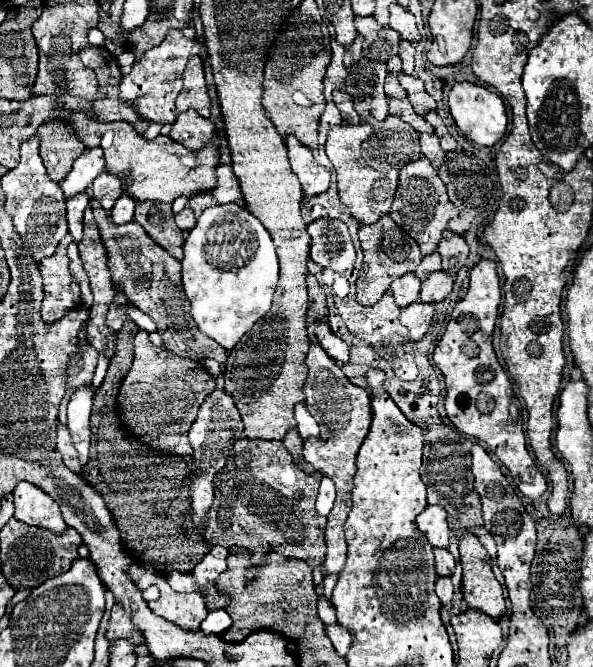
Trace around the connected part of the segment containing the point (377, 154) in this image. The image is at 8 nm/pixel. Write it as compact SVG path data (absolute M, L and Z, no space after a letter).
M356 101L354 107L356 113L372 125L372 135L362 143L362 157L372 169L384 173L390 169L398 171L406 163L422 157L418 143L420 135L410 125L404 125L402 119L388 115L378 123L362 101Z

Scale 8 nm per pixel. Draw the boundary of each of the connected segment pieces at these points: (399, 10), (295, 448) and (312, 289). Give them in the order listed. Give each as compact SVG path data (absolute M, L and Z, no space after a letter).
M392 3L392 5L390 5L390 23L388 23L388 25L390 25L394 31L398 31L398 33L402 35L402 39L412 37L410 41L416 41L414 37L418 37L418 41L420 41L420 33L418 33L418 29L416 29L414 15L412 15L408 9L400 7L398 3Z
M296 429L288 431L286 437L282 439L282 443L284 443L284 447L290 451L290 455L294 457L296 467L300 467L300 469L304 469L304 471L308 471L308 473L314 473L314 467L308 465L308 463L302 459L302 437L298 435Z
M308 273L306 277L308 283L308 297L310 297L310 305L308 305L308 323L316 323L318 319L322 319L324 315L328 315L328 307L326 307L326 297L316 281L316 277L312 273Z

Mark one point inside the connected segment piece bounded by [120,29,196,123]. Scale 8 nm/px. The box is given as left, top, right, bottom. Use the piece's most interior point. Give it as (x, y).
(152, 85)

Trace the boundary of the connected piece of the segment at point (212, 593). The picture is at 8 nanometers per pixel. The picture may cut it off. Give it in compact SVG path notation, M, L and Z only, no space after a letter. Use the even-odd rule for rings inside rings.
M212 585L208 589L208 595L206 595L206 607L208 609L220 609L220 607L226 607L228 605L228 597L226 595L220 595L216 591L216 585Z

